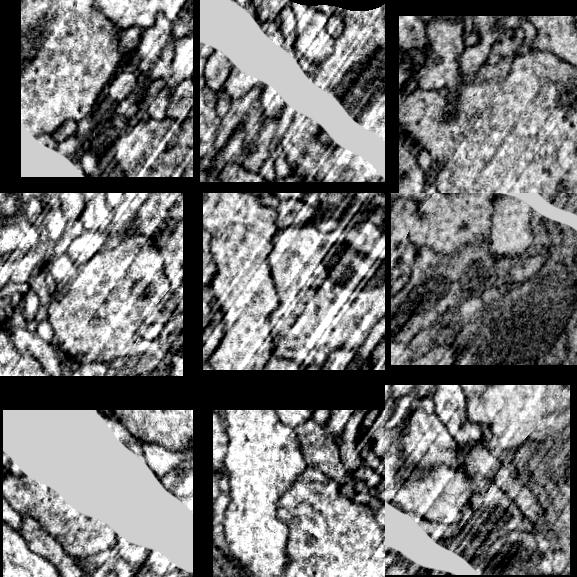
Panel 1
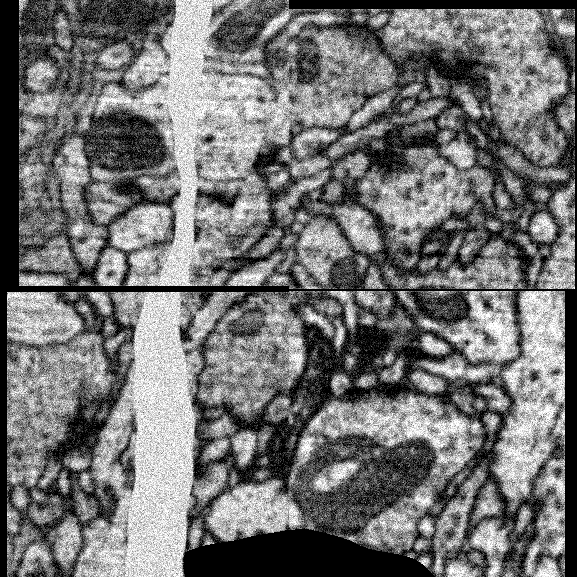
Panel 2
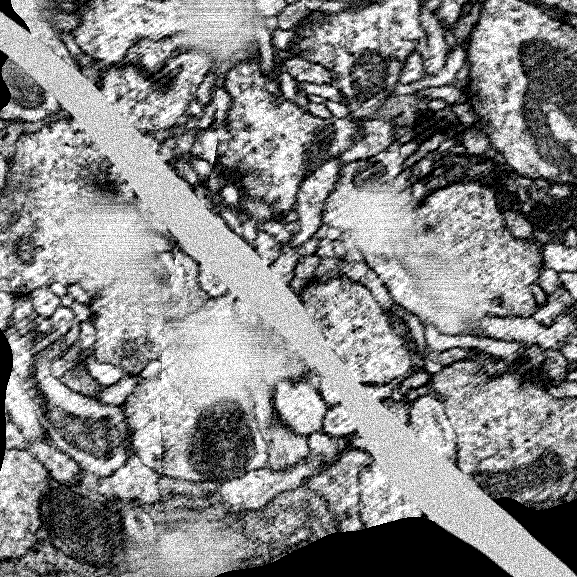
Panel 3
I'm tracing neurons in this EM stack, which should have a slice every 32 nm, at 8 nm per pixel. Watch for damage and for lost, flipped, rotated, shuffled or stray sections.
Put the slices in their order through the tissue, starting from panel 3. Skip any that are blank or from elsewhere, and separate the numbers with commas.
3, 2, 1

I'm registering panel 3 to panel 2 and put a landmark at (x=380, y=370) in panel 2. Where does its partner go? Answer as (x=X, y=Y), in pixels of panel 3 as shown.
(x=451, y=107)

